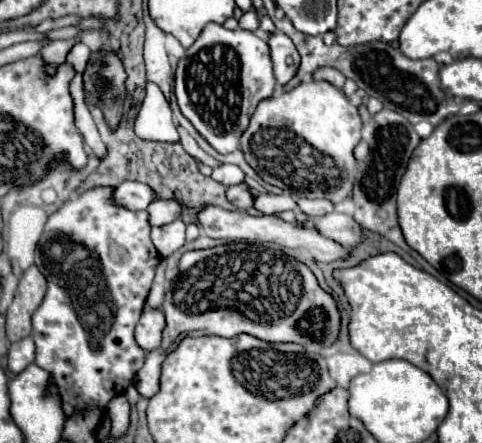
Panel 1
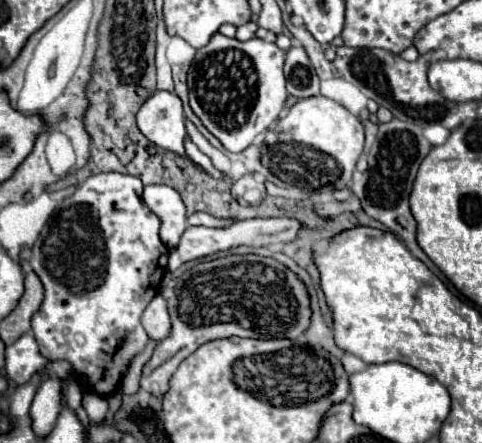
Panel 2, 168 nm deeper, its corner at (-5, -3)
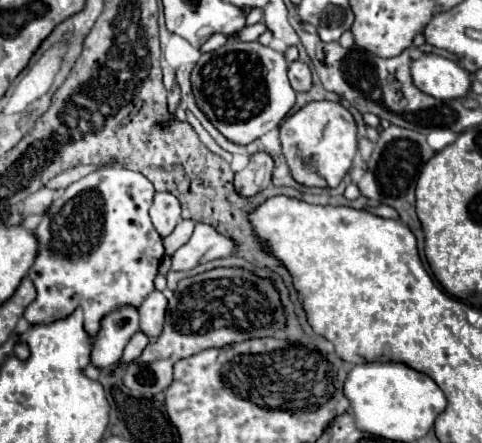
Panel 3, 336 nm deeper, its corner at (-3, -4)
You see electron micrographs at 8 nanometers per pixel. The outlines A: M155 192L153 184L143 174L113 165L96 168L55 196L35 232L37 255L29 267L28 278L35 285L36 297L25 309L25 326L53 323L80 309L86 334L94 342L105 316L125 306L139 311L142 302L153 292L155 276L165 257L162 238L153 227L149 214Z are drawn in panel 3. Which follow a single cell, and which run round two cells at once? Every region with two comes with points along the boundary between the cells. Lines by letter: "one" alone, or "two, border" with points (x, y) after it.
A: one

